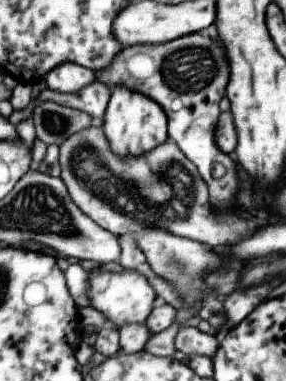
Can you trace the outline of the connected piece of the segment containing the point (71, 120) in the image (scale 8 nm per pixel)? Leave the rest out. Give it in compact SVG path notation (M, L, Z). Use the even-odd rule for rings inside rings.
M52 101L36 105L31 115L35 139L46 146L60 146L65 138L95 124L85 112L60 106Z

